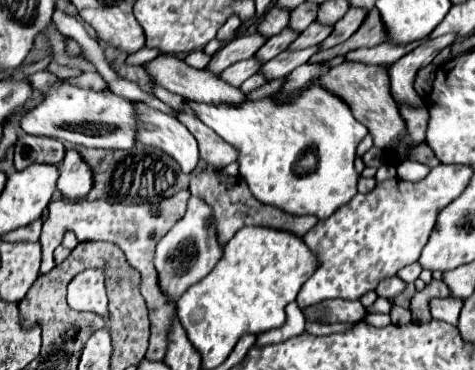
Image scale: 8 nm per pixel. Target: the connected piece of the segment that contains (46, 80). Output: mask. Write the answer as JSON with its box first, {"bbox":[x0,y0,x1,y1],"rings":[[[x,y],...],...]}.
{"bbox":[21,73,137,149],"rings":[[[33,73],[29,81],[33,89],[45,95],[45,99],[21,119],[21,129],[25,133],[65,139],[75,145],[99,147],[99,149],[129,149],[135,145],[137,119],[127,99],[111,91],[103,93],[59,83],[59,79],[51,73]]]}

